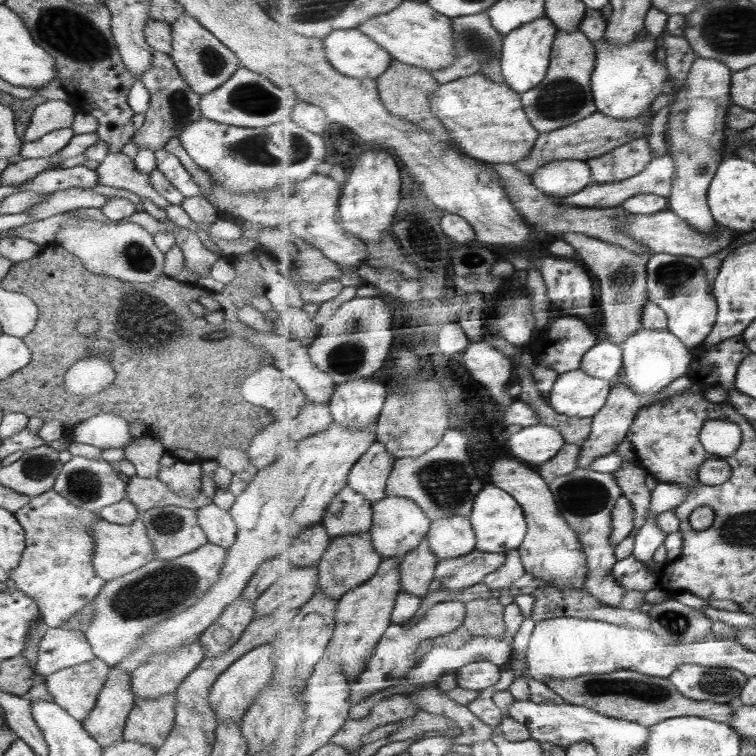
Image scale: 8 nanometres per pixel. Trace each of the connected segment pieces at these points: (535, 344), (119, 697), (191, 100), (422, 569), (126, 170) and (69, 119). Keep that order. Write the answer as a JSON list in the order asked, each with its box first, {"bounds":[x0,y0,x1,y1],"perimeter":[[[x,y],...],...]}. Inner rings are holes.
[{"bounds":[521,316,601,374],"perimeter":[[[566,316],[566,318],[556,320],[550,328],[546,328],[544,332],[541,332],[536,337],[536,340],[532,340],[532,342],[521,346],[521,350],[522,352],[528,351],[531,353],[532,360],[536,364],[544,362],[548,368],[553,368],[560,374],[564,374],[566,372],[580,370],[586,353],[592,350],[601,339],[590,330],[590,326],[584,320],[574,318],[574,316]]]},{"bounds":[82,666,136,752],"perimeter":[[[116,666],[110,668],[106,683],[102,687],[102,691],[98,693],[94,710],[90,712],[86,720],[82,720],[84,723],[82,727],[100,744],[102,752],[104,748],[108,748],[116,740],[123,738],[123,730],[128,721],[130,710],[134,708],[136,702],[134,691],[132,691],[132,675],[128,671],[124,673]]]},{"bounds":[131,50,202,153],"perimeter":[[[153,50],[151,67],[144,72],[140,80],[151,96],[150,104],[145,112],[143,125],[135,130],[131,140],[139,148],[139,153],[150,150],[155,152],[163,149],[170,138],[177,137],[190,123],[202,117],[199,107],[201,96],[188,86],[170,56],[157,50]]]},{"bounds":[401,536,441,597],"perimeter":[[[427,536],[418,548],[403,559],[401,564],[403,592],[426,597],[430,593],[440,563],[441,560],[433,551]]]},{"bounds":[96,152,169,210],"perimeter":[[[109,152],[106,159],[96,168],[96,173],[100,185],[124,188],[140,198],[148,198],[150,202],[164,210],[169,204],[150,185],[150,174],[136,171],[134,162],[122,152]]]},{"bounds":[23,99,75,142],"perimeter":[[[48,99],[34,109],[29,125],[23,132],[23,140],[34,142],[52,130],[68,128],[73,123],[75,113],[70,101]]]}]

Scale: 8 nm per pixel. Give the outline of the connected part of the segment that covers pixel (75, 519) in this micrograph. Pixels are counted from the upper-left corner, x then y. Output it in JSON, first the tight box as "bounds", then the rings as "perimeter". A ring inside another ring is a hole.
{"bounds":[10,489,107,627],"perimeter":[[[52,489],[31,497],[14,516],[25,530],[26,546],[10,578],[16,588],[37,602],[47,626],[58,627],[94,600],[107,583],[95,573],[92,562],[94,539],[91,528],[102,518],[95,512],[74,506]]]}

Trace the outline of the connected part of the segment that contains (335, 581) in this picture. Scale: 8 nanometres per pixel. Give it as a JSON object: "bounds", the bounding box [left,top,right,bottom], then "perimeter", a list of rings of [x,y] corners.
{"bounds":[320,533,383,600],"perimeter":[[[373,533],[350,534],[334,538],[329,551],[320,563],[320,590],[328,592],[336,600],[342,600],[349,592],[360,588],[365,582],[378,574],[383,555],[373,543]]]}

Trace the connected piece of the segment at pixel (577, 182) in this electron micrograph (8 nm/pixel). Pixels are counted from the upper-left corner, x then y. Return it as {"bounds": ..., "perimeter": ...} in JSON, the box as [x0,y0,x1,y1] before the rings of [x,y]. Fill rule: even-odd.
{"bounds":[534,159,592,196],"perimeter":[[[571,159],[546,164],[534,174],[534,184],[552,196],[572,195],[586,189],[592,182],[591,166],[587,161]]]}

